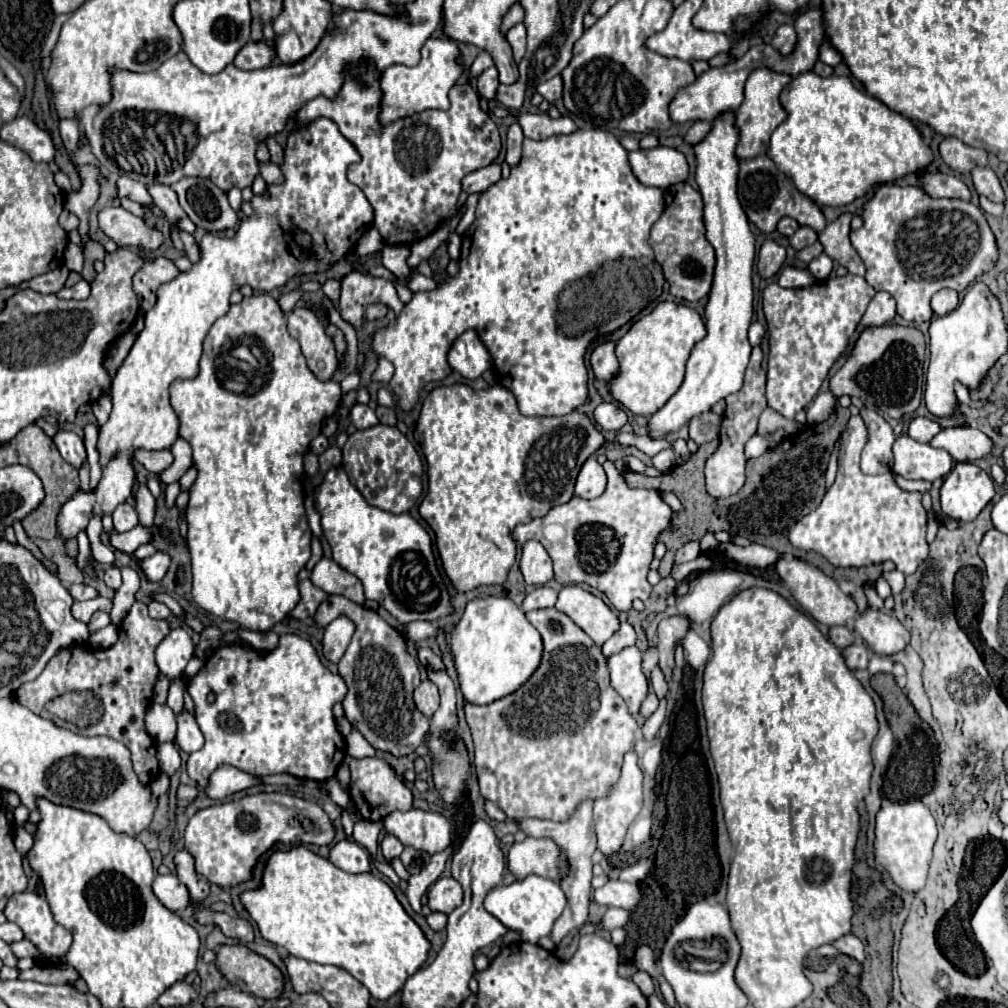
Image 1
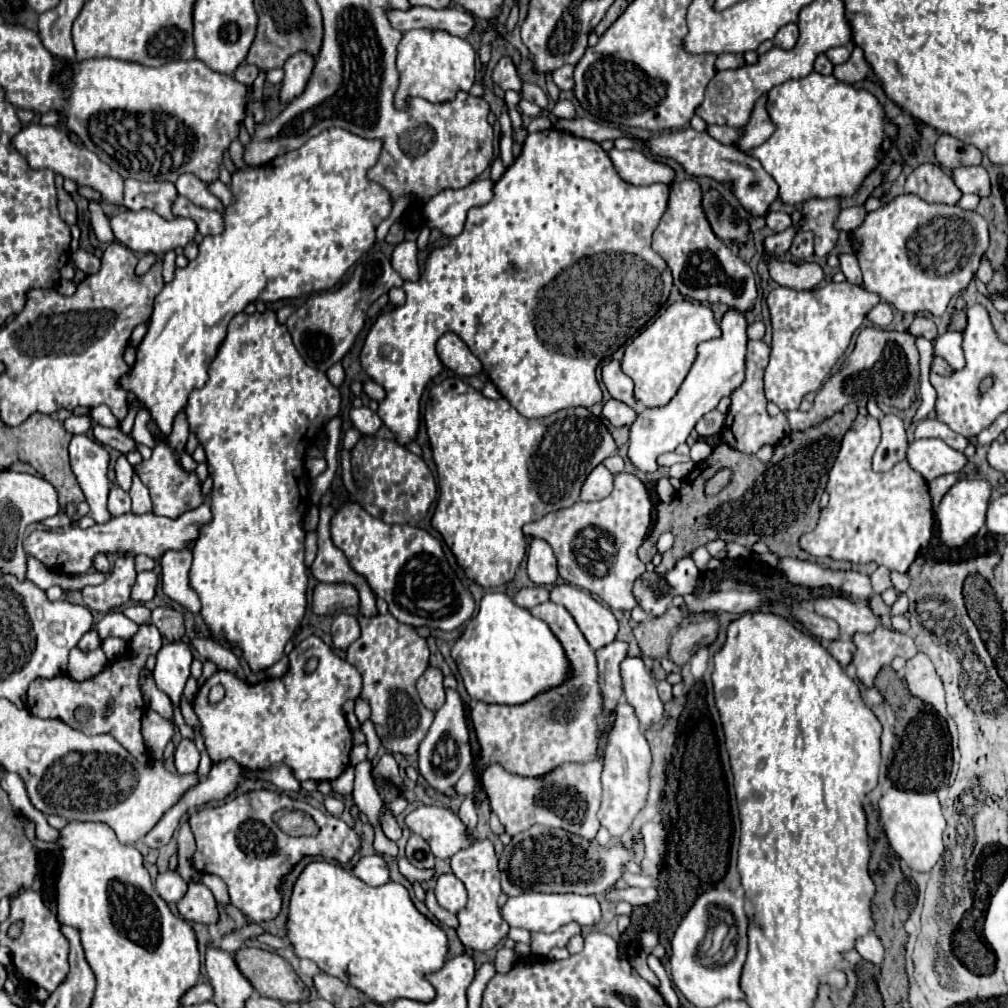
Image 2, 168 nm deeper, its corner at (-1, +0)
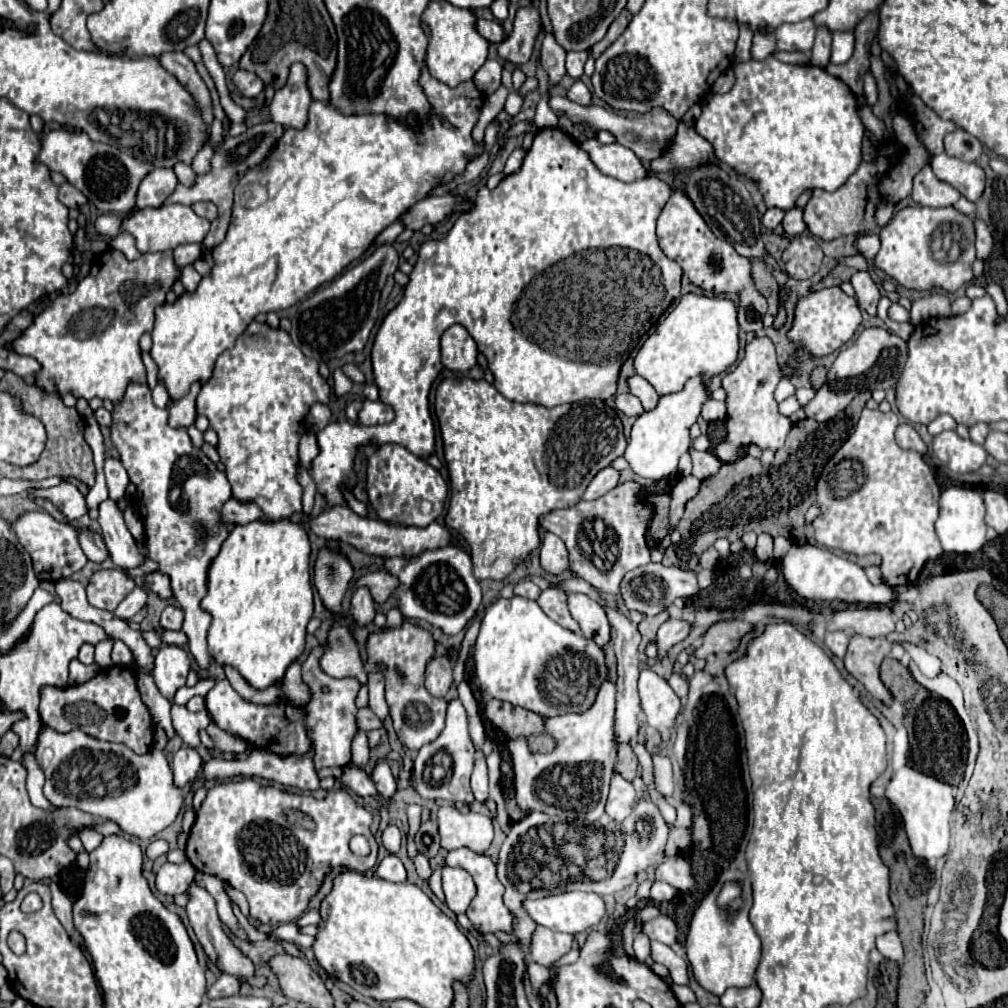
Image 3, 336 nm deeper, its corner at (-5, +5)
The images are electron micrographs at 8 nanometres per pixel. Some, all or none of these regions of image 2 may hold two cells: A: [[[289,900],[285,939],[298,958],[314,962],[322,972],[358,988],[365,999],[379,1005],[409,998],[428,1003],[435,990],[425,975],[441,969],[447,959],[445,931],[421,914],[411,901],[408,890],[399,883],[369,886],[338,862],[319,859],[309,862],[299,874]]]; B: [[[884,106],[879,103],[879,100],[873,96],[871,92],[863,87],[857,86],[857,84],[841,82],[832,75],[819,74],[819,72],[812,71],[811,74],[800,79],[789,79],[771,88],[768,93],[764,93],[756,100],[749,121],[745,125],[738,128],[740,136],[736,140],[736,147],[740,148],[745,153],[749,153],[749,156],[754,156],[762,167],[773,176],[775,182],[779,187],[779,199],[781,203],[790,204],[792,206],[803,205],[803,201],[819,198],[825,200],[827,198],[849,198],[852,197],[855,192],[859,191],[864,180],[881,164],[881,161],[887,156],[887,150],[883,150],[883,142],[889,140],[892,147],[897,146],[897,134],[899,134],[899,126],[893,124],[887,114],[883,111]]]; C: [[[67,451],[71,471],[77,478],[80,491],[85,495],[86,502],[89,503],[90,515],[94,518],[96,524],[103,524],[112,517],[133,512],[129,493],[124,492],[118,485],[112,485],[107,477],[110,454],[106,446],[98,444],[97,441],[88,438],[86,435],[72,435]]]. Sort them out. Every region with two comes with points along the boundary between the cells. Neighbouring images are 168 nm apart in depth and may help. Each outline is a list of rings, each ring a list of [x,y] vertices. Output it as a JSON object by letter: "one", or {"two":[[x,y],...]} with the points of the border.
{"A":"one","B":{"two":[[768,93],[766,109],[775,129],[761,145],[754,147],[748,152]]},"C":{"two":[[112,485],[109,488],[106,506],[112,516]]}}

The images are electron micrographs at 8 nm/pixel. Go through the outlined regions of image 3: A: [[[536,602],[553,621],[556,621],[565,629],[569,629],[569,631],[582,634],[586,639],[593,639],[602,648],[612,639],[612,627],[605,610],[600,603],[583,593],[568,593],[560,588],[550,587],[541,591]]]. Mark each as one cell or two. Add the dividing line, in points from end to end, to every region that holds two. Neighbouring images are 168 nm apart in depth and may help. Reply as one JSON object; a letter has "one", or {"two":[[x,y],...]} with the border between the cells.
{"A":{"two":[[568,593],[568,611],[578,625],[580,633]]}}

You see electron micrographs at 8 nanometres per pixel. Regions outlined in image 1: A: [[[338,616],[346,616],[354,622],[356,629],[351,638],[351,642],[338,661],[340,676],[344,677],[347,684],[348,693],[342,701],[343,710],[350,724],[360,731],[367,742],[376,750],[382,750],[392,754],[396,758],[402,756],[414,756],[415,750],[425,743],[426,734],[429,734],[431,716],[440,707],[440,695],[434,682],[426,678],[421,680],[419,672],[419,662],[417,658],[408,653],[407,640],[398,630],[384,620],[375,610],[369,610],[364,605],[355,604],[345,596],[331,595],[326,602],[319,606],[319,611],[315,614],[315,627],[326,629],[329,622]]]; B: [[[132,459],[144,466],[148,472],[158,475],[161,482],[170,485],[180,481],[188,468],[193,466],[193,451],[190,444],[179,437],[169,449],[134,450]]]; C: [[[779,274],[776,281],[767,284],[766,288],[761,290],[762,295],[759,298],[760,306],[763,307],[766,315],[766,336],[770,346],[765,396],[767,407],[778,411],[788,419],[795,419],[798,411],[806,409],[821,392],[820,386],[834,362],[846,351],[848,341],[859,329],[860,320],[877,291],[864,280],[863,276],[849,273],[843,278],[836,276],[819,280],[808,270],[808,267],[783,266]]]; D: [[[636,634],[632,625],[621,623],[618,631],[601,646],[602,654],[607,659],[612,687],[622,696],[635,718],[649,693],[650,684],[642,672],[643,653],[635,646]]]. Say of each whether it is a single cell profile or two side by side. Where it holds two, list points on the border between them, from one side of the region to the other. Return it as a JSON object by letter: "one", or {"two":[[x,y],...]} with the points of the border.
{"A":{"two":[[421,680],[412,693],[412,699],[415,706],[429,719]]},"B":{"two":[[169,449],[173,461],[158,475]]},"C":{"two":[[774,281],[786,288],[805,287],[819,281]]},"D":{"two":[[634,646],[626,646],[606,658]]}}

